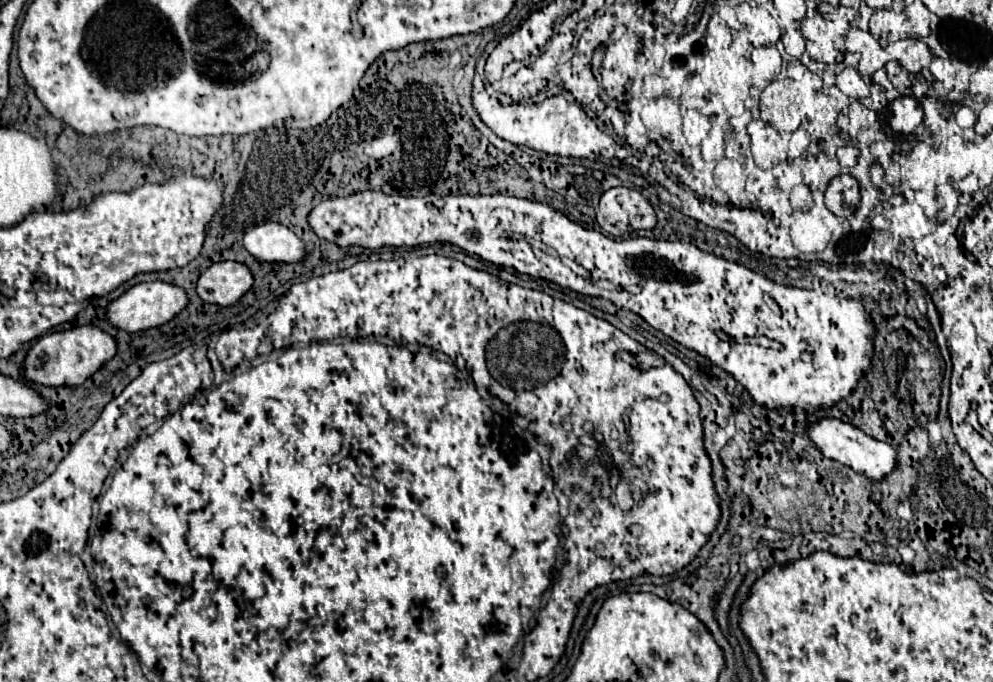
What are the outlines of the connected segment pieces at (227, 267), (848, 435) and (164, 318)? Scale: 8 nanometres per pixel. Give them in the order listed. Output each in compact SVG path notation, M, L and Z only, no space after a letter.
M217 262L209 266L197 282L197 294L203 302L217 306L235 304L253 286L251 270L241 262Z
M825 418L817 424L813 424L809 428L809 438L819 446L819 450L831 458L831 460L837 460L849 468L853 468L855 472L867 476L869 480L883 480L885 476L889 476L891 472L897 470L897 450L891 446L891 444L885 444L885 442L879 442L871 436L867 436L865 432L861 432L859 428L851 426L851 424L845 424L841 420L835 420L835 418Z
M141 282L133 288L129 288L123 296L113 300L107 306L107 318L109 322L125 332L139 332L139 330L149 330L161 324L167 324L173 320L185 306L189 304L189 296L181 286L169 284L169 282Z

